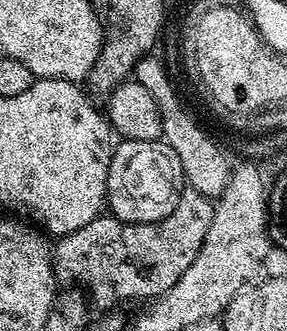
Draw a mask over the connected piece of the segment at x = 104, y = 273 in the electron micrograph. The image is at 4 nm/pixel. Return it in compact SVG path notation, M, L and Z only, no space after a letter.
M188 186L181 191L178 202L166 218L149 224L125 224L111 214L96 216L82 230L74 230L68 236L59 237L52 250L52 268L56 279L64 286L80 286L89 301L104 310L112 310L115 304L124 304L127 300L151 301L170 291L174 282L182 278L186 266L194 262L198 250L202 250L202 242L206 242L206 233L210 230L210 222L214 218L214 204L209 197Z

